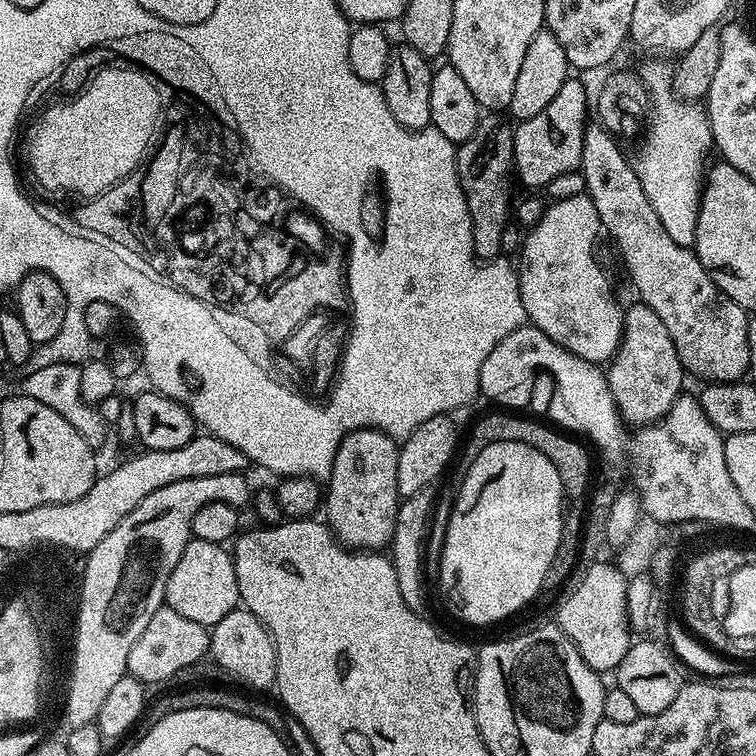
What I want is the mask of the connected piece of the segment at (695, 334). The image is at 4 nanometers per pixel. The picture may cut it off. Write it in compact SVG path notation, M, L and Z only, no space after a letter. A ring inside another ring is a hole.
M599 122L589 123L584 130L582 142L582 158L578 169L579 175L584 175L583 191L592 199L598 210L601 229L616 239L616 248L624 259L624 268L636 287L639 299L670 330L670 338L678 350L680 365L684 367L689 377L697 376L700 382L715 382L718 384L735 384L743 381L749 375L750 346L748 345L749 313L738 302L734 302L710 278L710 274L702 266L692 248L682 246L666 234L666 226L654 214L654 206L646 198L642 190L642 182L638 178L633 161L624 157L622 149L616 145L617 137L609 132Z

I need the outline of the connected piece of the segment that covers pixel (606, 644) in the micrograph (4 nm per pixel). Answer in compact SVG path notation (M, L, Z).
M598 562L579 573L580 581L565 594L564 601L556 608L554 620L566 638L578 646L578 654L582 654L586 666L601 674L612 674L632 647L634 632L629 627L627 616L629 577L616 564L604 563Z

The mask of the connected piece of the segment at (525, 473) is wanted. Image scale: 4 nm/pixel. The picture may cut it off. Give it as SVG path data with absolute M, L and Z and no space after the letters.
M494 442L494 446L486 446L474 462L467 465L468 473L464 476L464 481L460 484L460 493L452 504L452 513L448 519L448 532L445 534L444 548L441 550L440 570L438 582L444 591L444 596L448 599L448 604L465 620L468 624L496 624L499 620L504 620L507 616L515 614L519 608L524 608L539 592L544 588L544 579L550 570L551 563L554 562L556 551L558 550L559 539L562 538L563 520L565 514L564 487L558 478L558 470L554 470L554 462L546 458L546 454L538 454L534 446L526 446L522 442Z

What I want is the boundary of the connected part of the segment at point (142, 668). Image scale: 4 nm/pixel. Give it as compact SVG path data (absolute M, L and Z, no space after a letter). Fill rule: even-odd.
M165 606L154 610L154 618L150 618L146 630L138 634L138 642L130 646L127 675L141 680L146 686L160 684L163 680L178 675L183 668L198 663L203 656L207 657L209 652L209 629L198 622L190 622L190 618L178 614L178 610Z

